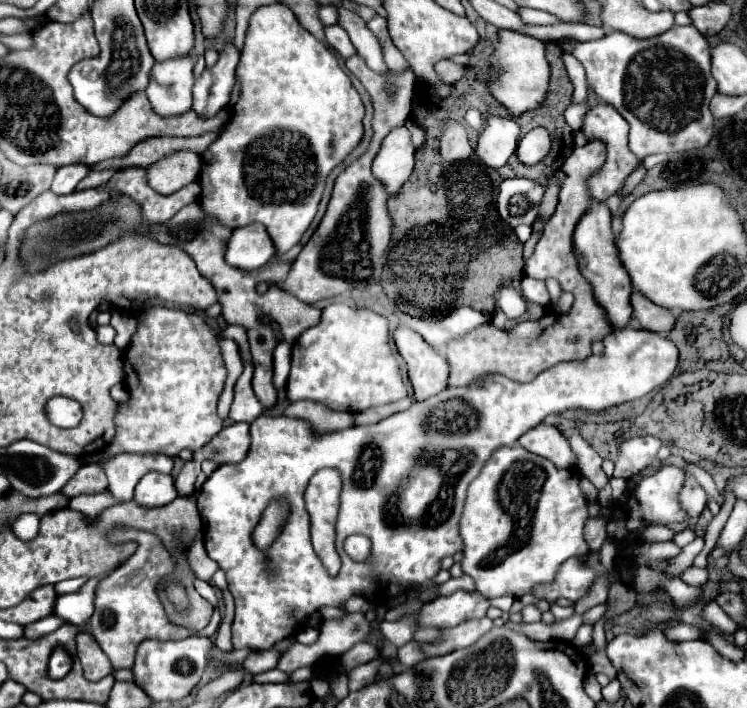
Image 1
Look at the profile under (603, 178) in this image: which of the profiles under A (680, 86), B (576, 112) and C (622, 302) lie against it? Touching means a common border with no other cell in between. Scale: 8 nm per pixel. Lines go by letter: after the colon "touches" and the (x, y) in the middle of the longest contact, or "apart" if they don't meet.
A: touches (628, 127)
B: touches (584, 117)
C: touches (600, 201)

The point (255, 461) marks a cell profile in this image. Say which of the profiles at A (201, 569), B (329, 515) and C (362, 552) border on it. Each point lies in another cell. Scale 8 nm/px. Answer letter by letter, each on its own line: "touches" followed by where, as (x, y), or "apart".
A: touches (212, 559)
B: touches (334, 523)
C: touches (349, 555)

